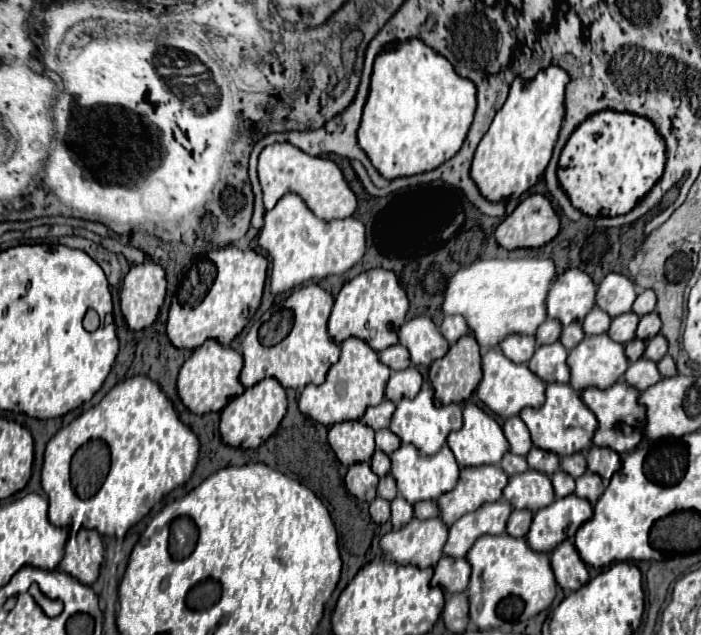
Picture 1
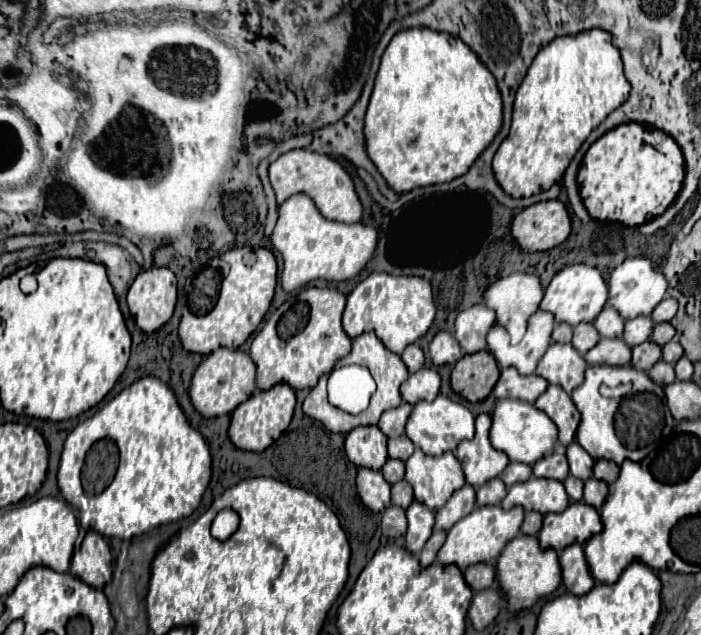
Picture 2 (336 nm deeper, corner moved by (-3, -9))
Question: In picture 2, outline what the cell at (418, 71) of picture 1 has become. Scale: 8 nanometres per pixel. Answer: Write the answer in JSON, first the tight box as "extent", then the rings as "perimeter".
{"extent":[366,28,502,194],"perimeter":[[[430,28],[400,30],[382,54],[374,92],[366,112],[366,150],[388,186],[406,194],[420,186],[450,182],[470,170],[502,128],[502,96],[492,72],[472,48],[448,32]]]}

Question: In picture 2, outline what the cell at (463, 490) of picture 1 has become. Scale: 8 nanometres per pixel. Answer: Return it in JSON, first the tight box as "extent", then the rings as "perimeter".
{"extent":[476,478,508,506],"perimeter":[[[492,478],[484,486],[478,488],[478,500],[476,500],[476,504],[478,506],[500,504],[502,498],[506,496],[506,492],[508,492],[508,488],[504,486],[504,482],[500,478]]]}

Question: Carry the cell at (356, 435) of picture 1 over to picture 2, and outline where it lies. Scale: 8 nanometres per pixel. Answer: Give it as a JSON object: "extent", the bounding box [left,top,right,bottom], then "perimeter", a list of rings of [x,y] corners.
{"extent":[346,426,388,470],"perimeter":[[[360,426],[346,436],[346,454],[352,464],[372,470],[382,470],[388,460],[386,436],[378,426]]]}

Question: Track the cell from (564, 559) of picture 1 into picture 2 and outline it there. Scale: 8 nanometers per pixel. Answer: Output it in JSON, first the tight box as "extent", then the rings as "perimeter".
{"extent":[560,544,594,596],"perimeter":[[[580,544],[566,546],[564,552],[560,554],[560,564],[562,564],[562,574],[564,574],[564,584],[572,594],[576,596],[586,594],[594,586],[594,578],[588,570],[584,550]]]}

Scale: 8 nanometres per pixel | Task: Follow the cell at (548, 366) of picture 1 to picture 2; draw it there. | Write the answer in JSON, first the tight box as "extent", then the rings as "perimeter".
{"extent":[536,344,588,394],"perimeter":[[[552,344],[538,362],[536,374],[550,384],[562,386],[568,394],[584,382],[588,362],[580,356],[572,344]]]}

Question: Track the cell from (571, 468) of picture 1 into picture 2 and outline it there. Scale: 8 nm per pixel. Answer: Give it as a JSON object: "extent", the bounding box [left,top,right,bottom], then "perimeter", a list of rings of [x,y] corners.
{"extent":[566,440,594,480],"perimeter":[[[576,440],[566,446],[566,458],[568,458],[568,464],[570,464],[570,474],[572,476],[576,476],[580,480],[592,478],[594,458]]]}

